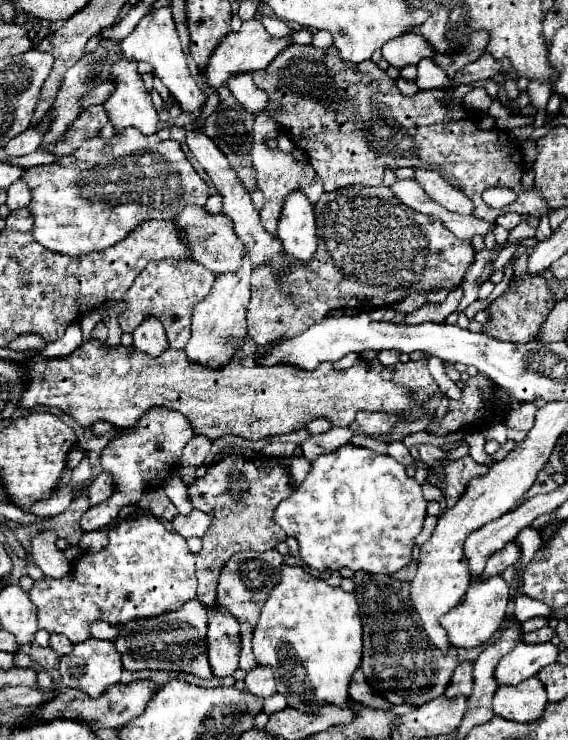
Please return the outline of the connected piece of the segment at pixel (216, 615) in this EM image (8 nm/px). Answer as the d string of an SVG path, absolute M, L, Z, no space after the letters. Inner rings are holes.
M218 605L208 609L208 657L216 677L228 677L238 669L240 659L240 625L226 617Z

